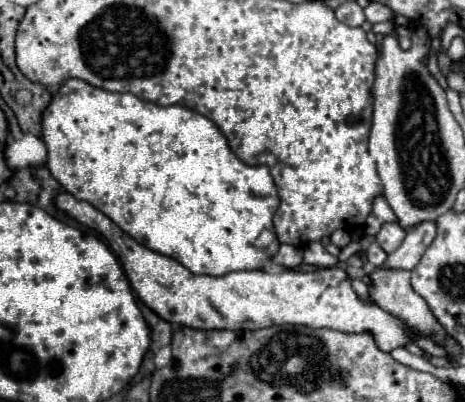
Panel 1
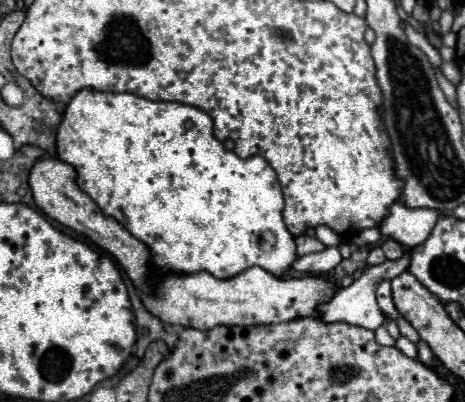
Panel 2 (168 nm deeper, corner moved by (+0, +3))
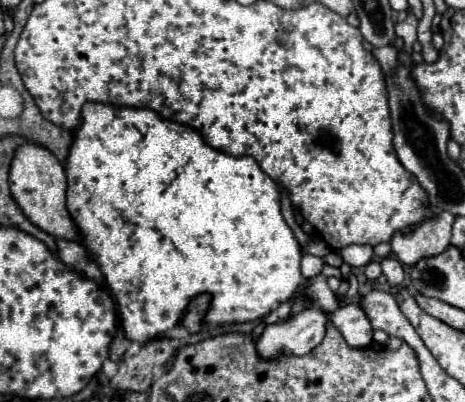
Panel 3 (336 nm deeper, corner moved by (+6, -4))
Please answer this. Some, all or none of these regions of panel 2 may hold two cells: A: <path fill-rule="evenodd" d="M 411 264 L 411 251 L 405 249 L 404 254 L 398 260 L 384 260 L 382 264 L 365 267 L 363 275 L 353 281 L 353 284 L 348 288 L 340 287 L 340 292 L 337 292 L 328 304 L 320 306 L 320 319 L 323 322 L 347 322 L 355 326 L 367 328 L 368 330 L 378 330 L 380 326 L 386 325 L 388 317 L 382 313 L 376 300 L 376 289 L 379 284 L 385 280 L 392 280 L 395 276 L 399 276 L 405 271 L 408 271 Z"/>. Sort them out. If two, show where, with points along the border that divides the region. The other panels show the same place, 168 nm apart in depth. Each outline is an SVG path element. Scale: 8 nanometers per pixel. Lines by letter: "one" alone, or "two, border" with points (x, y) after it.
A: one

